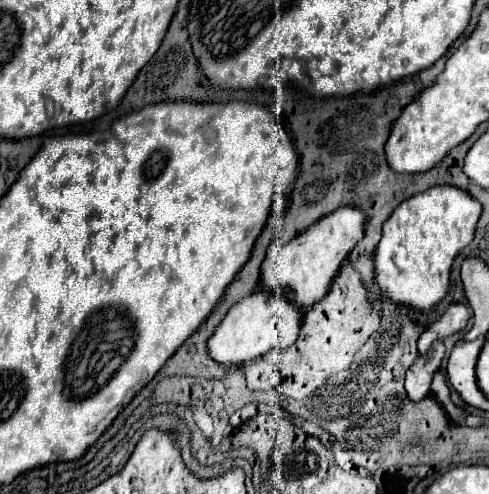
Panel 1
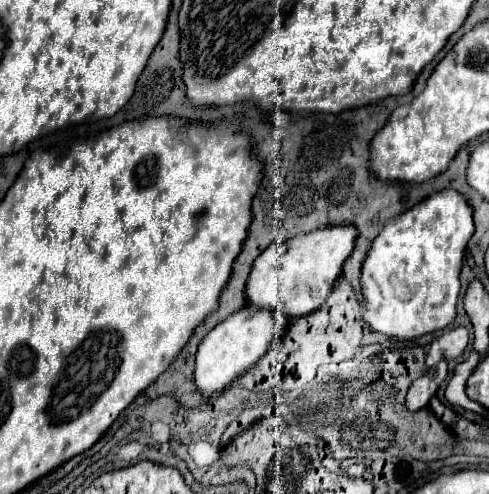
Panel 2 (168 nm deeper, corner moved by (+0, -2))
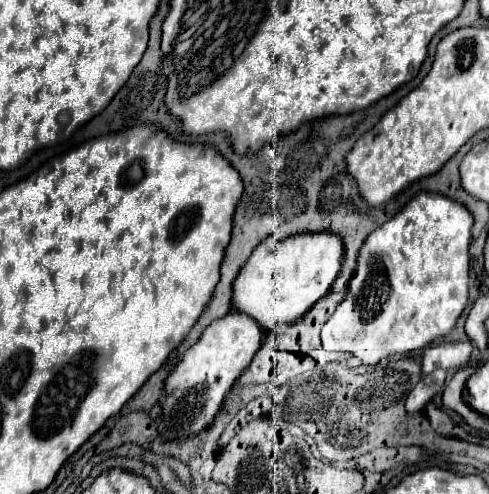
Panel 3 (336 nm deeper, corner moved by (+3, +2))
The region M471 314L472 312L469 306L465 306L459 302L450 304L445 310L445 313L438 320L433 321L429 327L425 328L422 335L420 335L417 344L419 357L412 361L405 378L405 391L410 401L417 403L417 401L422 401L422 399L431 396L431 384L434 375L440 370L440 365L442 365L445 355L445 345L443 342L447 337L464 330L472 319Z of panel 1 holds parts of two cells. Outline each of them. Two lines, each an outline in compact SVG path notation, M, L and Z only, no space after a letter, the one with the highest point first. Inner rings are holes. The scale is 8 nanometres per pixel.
M459 302L450 304L438 320L425 328L418 339L419 355L425 356L434 342L444 342L447 337L460 333L471 321L471 308Z
M434 342L425 356L419 355L412 361L405 378L405 391L410 401L417 403L431 396L431 384L434 375L442 365L445 355L444 347L443 342Z

